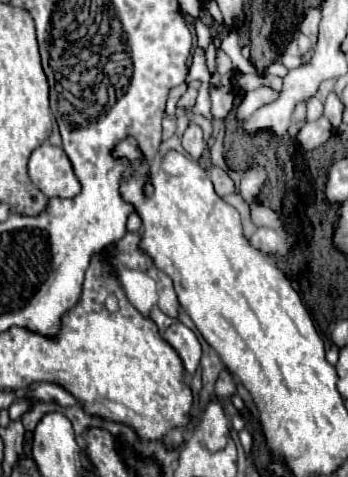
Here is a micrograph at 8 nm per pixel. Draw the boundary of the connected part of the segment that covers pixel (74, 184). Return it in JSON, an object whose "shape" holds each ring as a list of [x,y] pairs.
{"shape":[[[44,142],[38,146],[28,162],[28,176],[32,184],[48,198],[72,198],[80,192],[80,182],[62,148]]]}

